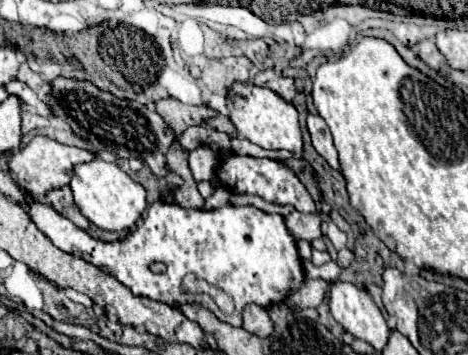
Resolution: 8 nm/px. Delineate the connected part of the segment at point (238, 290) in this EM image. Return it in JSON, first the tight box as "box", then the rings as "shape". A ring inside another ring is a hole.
{"box":[25,198,303,326],"shape":[[[27,198],[25,208],[35,226],[57,248],[95,264],[103,272],[117,278],[133,294],[165,304],[197,302],[231,326],[241,326],[243,306],[255,302],[267,308],[269,304],[281,302],[287,290],[297,288],[303,282],[303,266],[297,256],[295,240],[285,228],[283,216],[265,214],[253,206],[225,204],[217,210],[187,210],[177,204],[157,200],[149,206],[143,224],[139,224],[125,240],[117,242],[101,242],[89,236],[85,230],[79,230],[73,222],[55,212],[49,204],[35,198]],[[153,262],[167,264],[167,272],[153,274],[149,270]],[[189,272],[205,278],[217,288],[223,288],[235,300],[235,312],[227,316],[209,296],[183,290],[181,282]]]}

